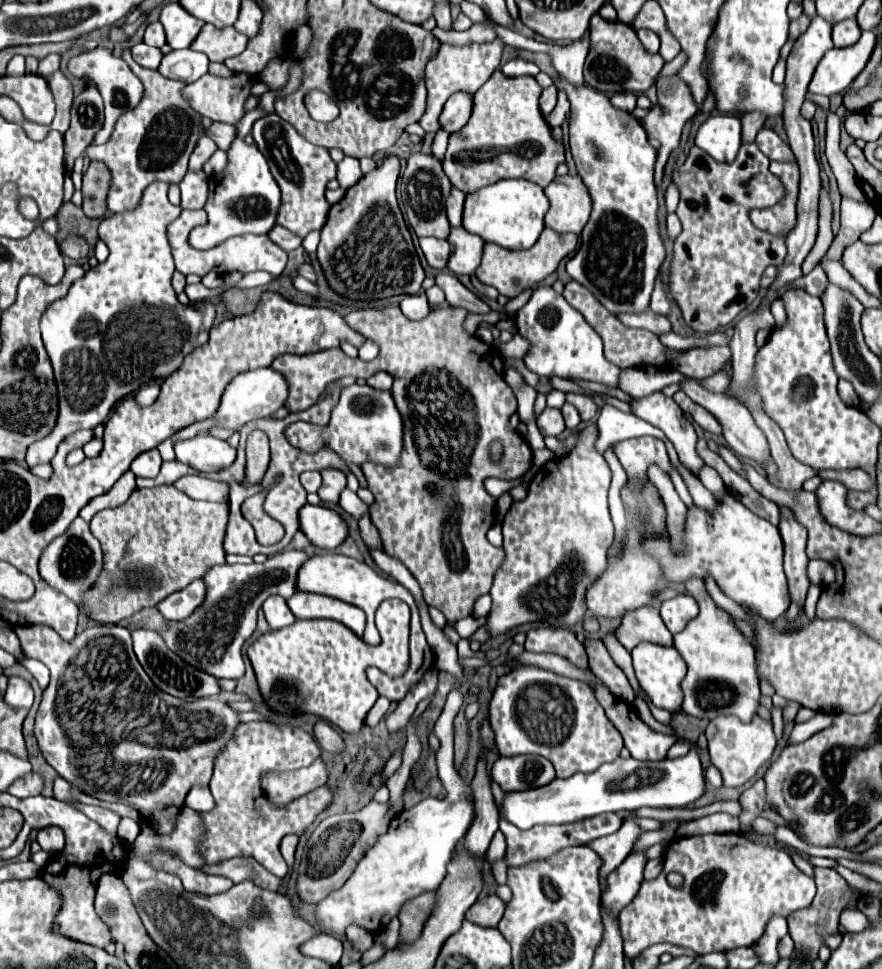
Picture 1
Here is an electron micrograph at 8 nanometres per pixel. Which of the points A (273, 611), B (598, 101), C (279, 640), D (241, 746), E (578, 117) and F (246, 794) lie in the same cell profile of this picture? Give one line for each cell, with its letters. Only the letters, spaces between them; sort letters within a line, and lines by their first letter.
A
B E
C
D F

